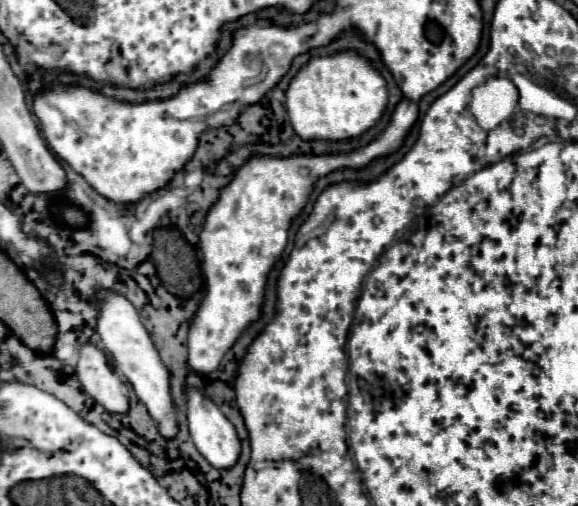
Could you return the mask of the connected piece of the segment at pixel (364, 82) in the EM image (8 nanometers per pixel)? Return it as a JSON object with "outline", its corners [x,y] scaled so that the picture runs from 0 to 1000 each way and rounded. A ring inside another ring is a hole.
{"outline":[[[612,97],[585,101],[567,113],[540,113],[512,140],[495,180],[498,231],[522,275],[585,279],[595,271],[619,271],[661,231],[668,204],[671,176],[664,152]]]}

